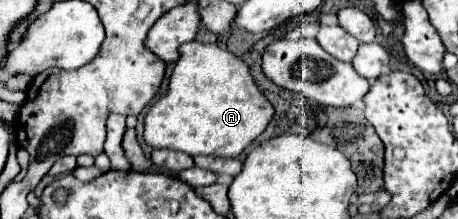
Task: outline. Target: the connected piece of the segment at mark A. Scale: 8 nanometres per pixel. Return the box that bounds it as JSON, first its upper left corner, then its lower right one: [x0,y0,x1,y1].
[145,42,273,158]

